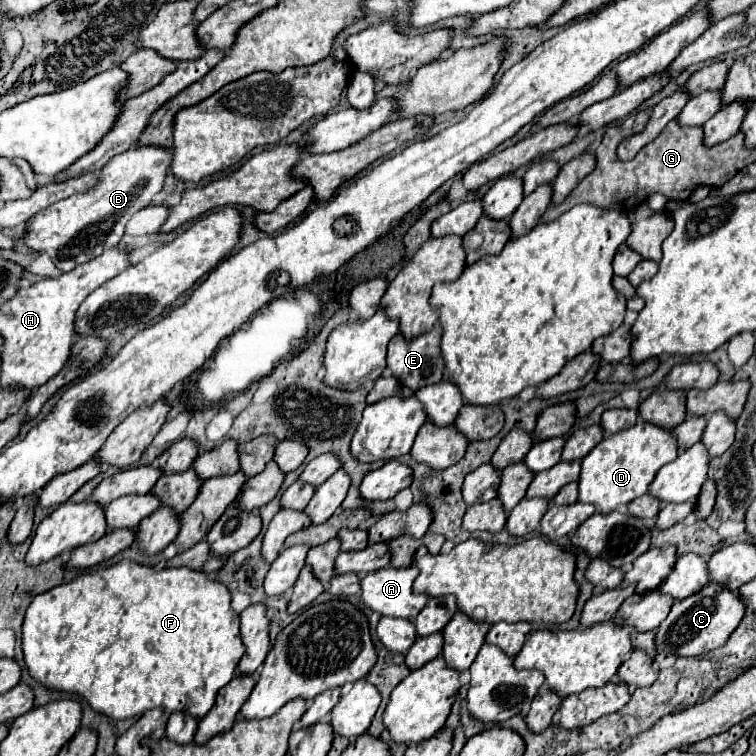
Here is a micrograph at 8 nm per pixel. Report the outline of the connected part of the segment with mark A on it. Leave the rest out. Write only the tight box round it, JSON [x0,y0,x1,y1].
[360,566,426,620]

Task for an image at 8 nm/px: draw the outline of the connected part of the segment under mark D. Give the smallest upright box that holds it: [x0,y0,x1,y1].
[578,420,678,514]

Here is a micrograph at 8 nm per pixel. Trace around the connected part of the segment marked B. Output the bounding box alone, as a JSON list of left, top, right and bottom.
[26,146,172,272]

